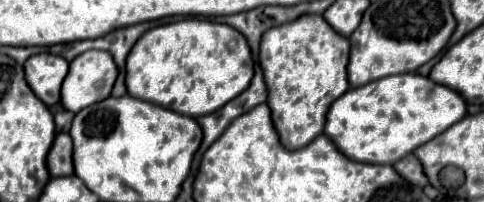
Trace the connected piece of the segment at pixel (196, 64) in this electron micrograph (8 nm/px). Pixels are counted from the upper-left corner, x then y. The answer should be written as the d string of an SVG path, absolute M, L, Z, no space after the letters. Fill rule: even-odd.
M182 19L146 31L126 59L126 87L132 97L188 117L218 111L250 85L252 75L254 63L244 35L204 19Z

